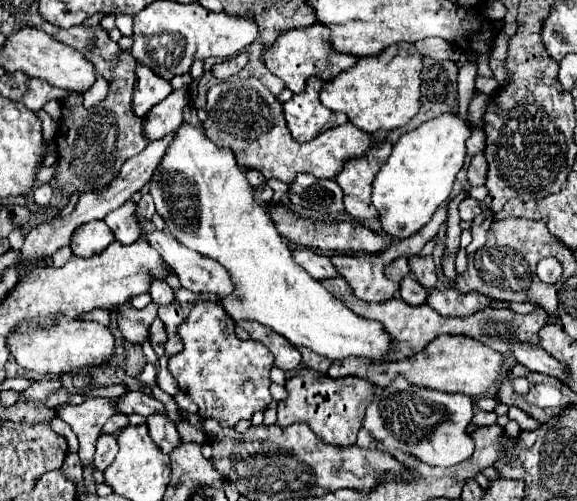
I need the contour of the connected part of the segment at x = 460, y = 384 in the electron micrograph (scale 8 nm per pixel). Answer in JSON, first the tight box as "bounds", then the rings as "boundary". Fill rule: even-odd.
{"bounds":[328,336,504,398],"boundary":[[[440,336],[436,340],[432,340],[428,344],[428,348],[424,348],[424,352],[404,358],[400,362],[388,362],[388,364],[372,364],[372,368],[368,368],[368,364],[356,364],[356,360],[344,360],[344,364],[334,364],[328,370],[328,376],[336,378],[336,376],[360,376],[360,378],[368,378],[374,384],[388,384],[388,380],[392,380],[392,376],[396,374],[404,374],[408,378],[408,382],[416,382],[420,386],[426,388],[436,388],[442,392],[460,392],[466,394],[470,398],[478,398],[484,396],[484,392],[490,390],[490,386],[498,380],[498,374],[504,366],[504,356],[500,352],[494,352],[492,348],[476,342],[474,338],[468,336]]]}

